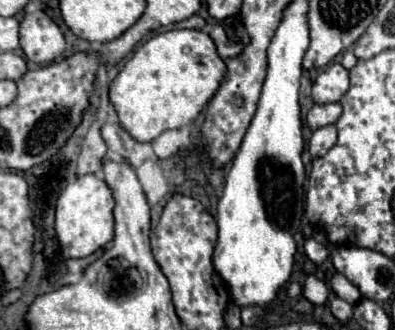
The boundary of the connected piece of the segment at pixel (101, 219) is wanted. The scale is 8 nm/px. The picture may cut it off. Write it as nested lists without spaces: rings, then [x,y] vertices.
[[[93,173],[77,177],[71,185],[63,189],[57,201],[55,231],[65,257],[87,257],[97,249],[103,249],[113,241],[113,195],[107,183]]]

